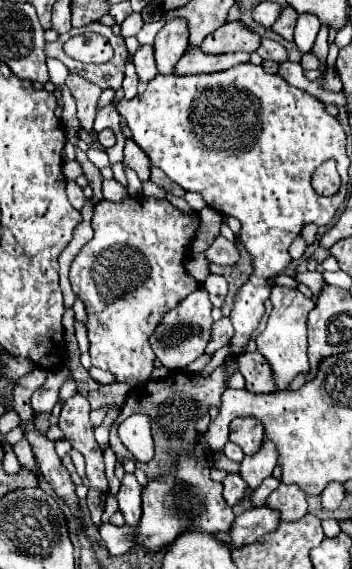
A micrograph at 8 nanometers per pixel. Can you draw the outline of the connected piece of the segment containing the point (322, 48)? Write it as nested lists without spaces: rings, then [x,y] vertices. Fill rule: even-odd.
[[[321,25],[319,33],[317,33],[317,39],[315,39],[315,45],[313,45],[315,55],[319,55],[323,63],[325,63],[325,57],[327,57],[327,47],[329,47],[329,43],[327,43],[327,33],[329,33],[327,25]]]

